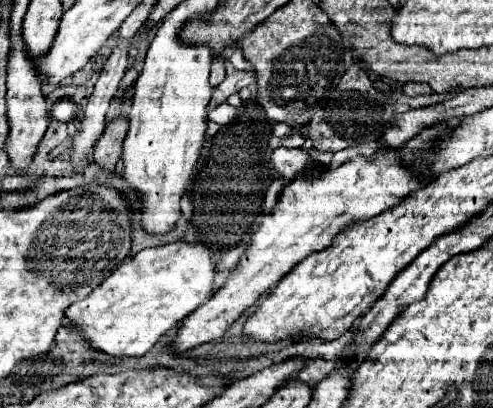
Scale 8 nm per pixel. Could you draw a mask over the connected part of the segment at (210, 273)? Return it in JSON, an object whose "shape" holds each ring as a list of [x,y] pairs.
{"shape":[[[174,241],[162,247],[146,247],[134,257],[126,257],[86,299],[70,305],[66,315],[72,325],[82,329],[94,349],[116,357],[142,357],[168,329],[212,295],[216,277],[212,257],[214,251],[204,243]]]}

